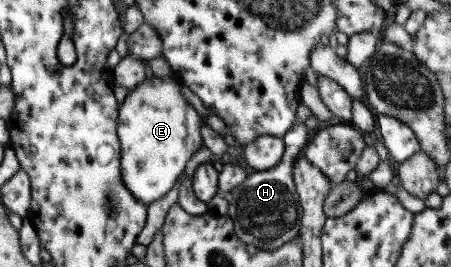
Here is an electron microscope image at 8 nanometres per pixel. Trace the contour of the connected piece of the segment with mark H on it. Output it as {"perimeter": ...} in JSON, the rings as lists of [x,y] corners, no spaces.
{"perimeter":[[[301,123],[293,125],[281,138],[284,149],[279,162],[267,170],[254,171],[227,192],[229,206],[226,216],[232,220],[233,232],[241,242],[259,250],[275,250],[298,236],[302,209],[292,179],[292,166],[297,152],[301,152],[312,132]]]}

